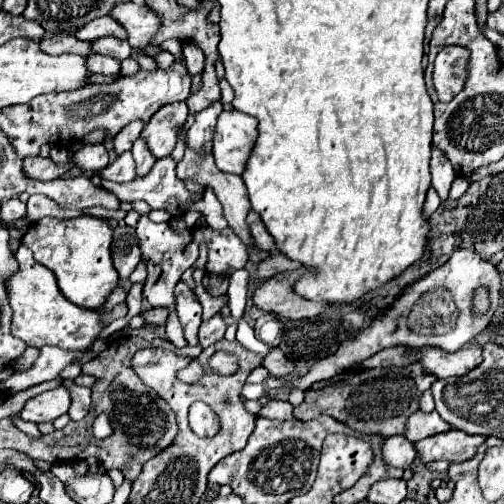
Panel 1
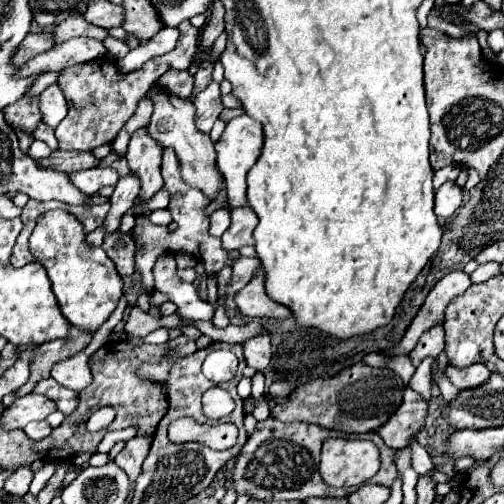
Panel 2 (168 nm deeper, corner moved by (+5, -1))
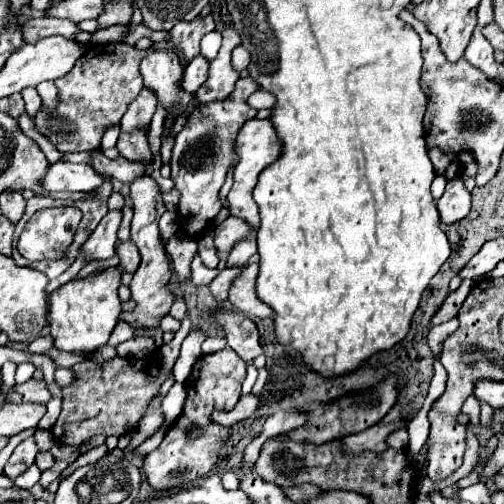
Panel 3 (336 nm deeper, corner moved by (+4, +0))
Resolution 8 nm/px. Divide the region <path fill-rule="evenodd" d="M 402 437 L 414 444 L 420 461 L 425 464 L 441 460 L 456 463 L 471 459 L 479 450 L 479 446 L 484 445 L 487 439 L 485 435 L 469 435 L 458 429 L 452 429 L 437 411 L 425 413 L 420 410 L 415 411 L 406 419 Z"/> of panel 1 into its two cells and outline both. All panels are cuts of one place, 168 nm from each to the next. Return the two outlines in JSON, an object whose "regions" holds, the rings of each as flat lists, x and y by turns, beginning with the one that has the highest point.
{"regions":[[[417,410,409,415,405,421,405,429,402,437,411,443,418,443,426,437,431,437,439,433,446,433,452,427,448,425,437,411,425,413]],[[451,428,446,433,426,437,414,443,414,447,420,461,425,464,441,460,456,463,474,457,479,446,485,444,485,439,485,435,469,435]]]}

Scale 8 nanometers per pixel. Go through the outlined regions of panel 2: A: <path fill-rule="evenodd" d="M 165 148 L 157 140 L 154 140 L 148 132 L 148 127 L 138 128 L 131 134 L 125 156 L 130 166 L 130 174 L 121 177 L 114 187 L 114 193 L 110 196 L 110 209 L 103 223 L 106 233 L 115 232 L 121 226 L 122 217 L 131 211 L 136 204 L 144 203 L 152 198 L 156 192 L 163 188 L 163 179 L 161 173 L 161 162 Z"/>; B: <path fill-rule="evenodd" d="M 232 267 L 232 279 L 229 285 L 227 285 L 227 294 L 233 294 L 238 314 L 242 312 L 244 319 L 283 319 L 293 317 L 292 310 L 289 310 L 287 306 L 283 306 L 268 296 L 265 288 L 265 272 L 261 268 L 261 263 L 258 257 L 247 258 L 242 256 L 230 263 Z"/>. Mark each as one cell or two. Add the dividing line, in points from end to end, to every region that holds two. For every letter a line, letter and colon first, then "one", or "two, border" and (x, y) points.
A: two, border (130, 171), (137, 175), (140, 183), (135, 203)
B: two, border (260, 268), (252, 274), (249, 282), (235, 295)

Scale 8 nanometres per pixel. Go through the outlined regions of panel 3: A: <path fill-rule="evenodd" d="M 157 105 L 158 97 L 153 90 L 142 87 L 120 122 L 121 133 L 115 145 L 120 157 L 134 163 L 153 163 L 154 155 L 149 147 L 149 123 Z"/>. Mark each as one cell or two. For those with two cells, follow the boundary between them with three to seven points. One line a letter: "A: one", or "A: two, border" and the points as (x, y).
A: two, border (148, 126), (139, 126), (121, 132)

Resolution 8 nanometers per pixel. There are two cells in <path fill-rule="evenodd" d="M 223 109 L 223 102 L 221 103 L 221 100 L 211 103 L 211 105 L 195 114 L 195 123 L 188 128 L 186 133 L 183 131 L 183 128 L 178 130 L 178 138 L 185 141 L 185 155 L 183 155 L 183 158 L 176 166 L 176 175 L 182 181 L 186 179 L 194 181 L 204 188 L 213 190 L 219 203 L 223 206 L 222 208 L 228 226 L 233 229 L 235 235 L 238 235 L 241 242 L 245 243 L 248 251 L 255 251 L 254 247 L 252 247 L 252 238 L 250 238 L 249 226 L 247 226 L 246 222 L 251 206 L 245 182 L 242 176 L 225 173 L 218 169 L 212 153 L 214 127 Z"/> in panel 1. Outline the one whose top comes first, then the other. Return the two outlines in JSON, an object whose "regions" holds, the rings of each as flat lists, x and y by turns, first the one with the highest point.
{"regions":[[[219,100,195,114,195,123,186,132,190,147,199,152,212,151,214,127,223,109,223,102]],[[183,128,178,130,178,138,185,141,185,155,176,166,176,175,182,181,186,179,199,183,204,188,210,188,215,193,219,203,223,206,225,220,235,235,238,235,241,242,245,243,248,251,255,251,252,247,252,238,250,238,249,226,247,226,246,218,249,210,251,210,247,187,242,176,236,174,225,173,216,166,212,151,199,152,193,147,190,147,187,141,187,136]]]}

